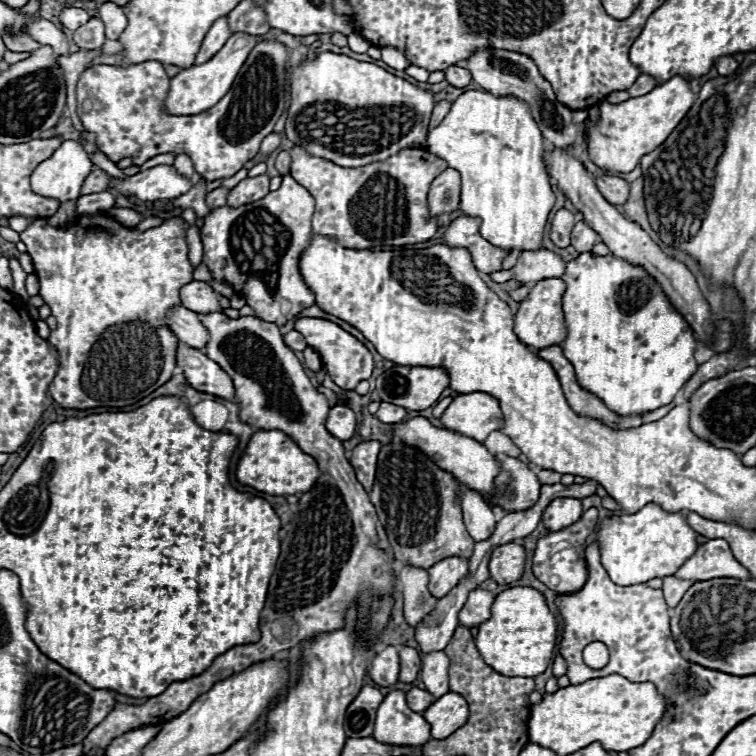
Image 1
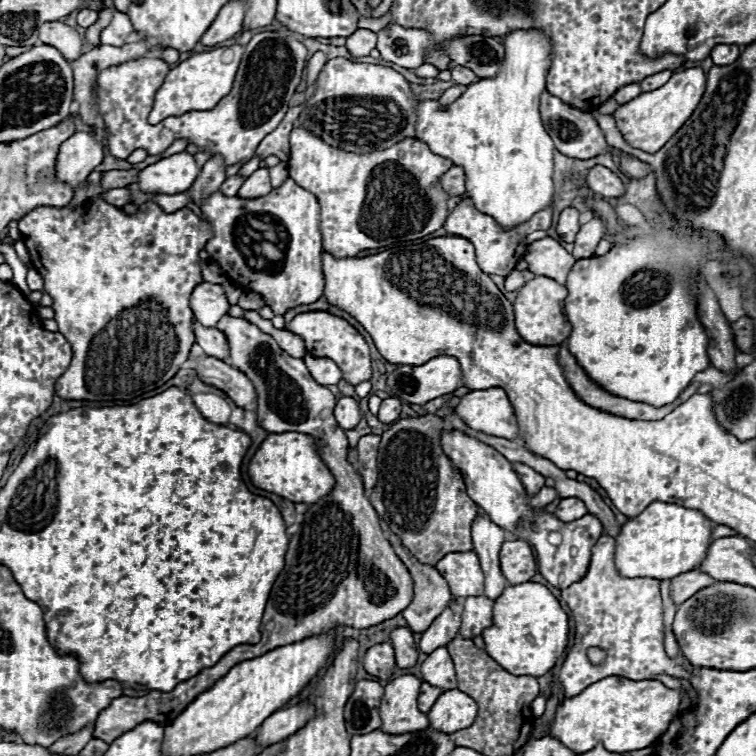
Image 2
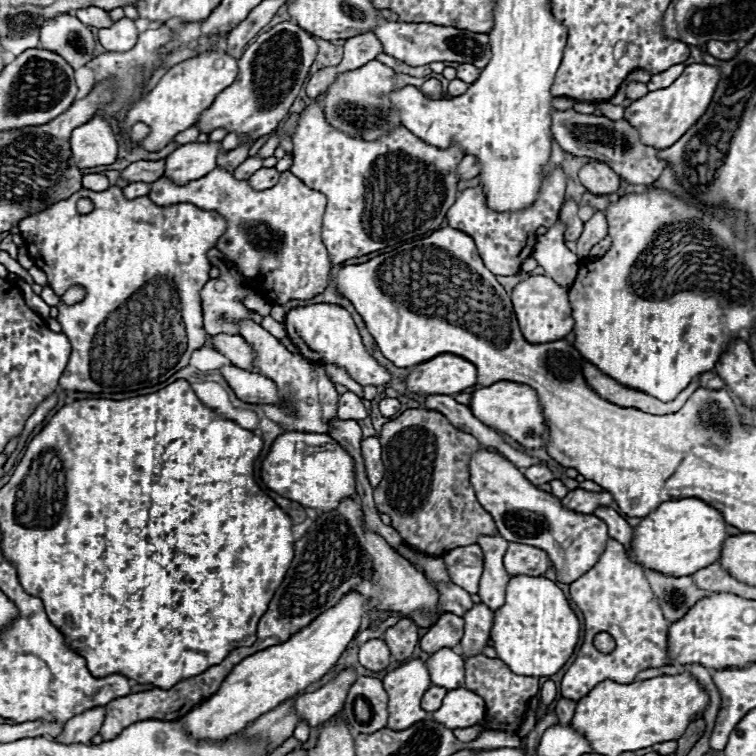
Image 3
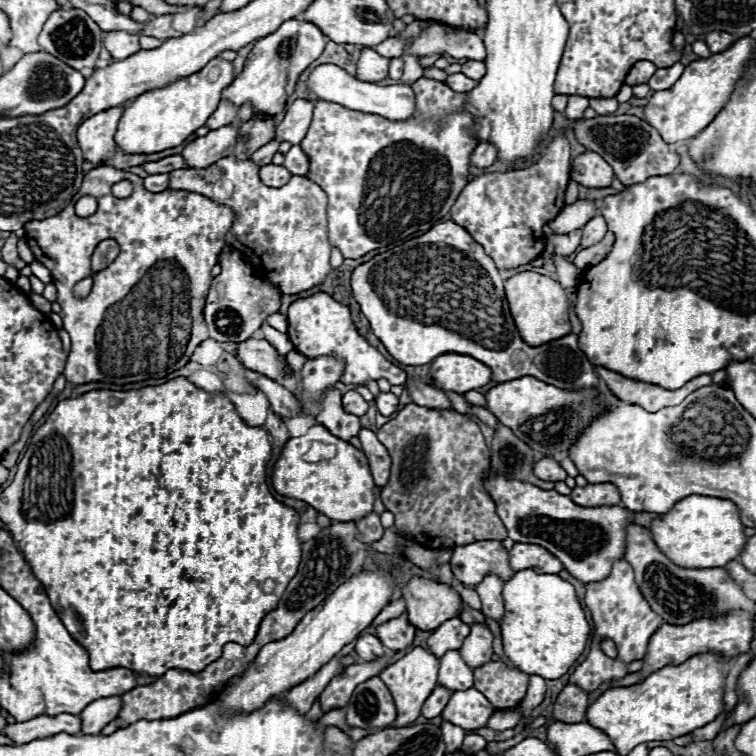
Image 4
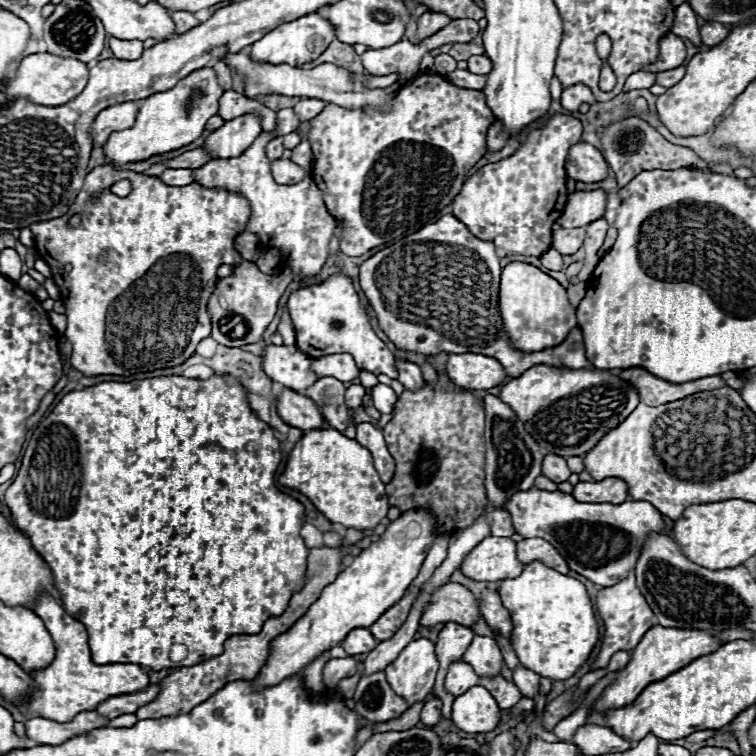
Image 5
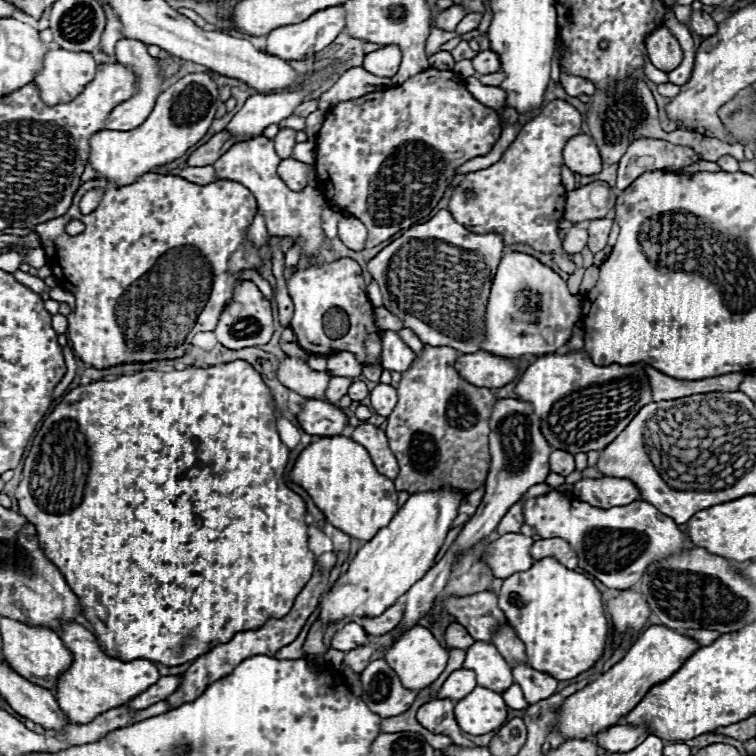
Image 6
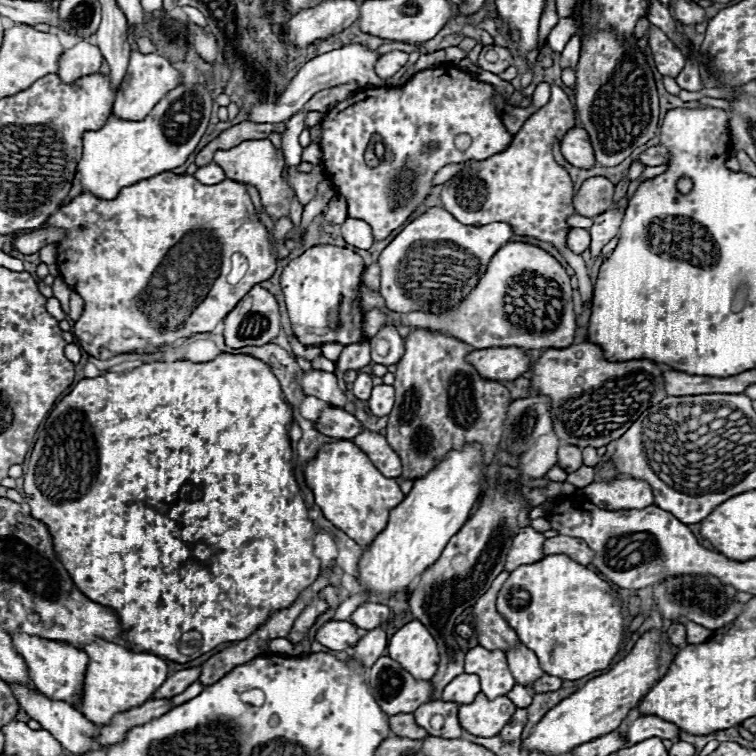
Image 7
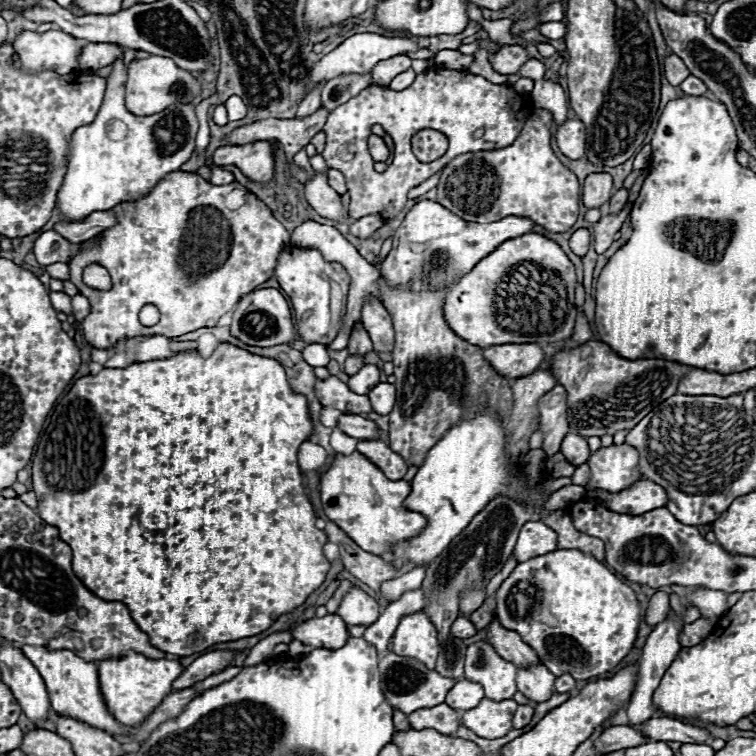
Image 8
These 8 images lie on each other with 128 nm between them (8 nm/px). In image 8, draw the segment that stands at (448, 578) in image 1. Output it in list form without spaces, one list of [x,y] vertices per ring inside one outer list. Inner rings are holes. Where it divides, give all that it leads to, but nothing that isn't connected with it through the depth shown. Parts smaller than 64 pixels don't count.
[[[526,522],[520,530],[518,542],[514,546],[514,556],[518,562],[526,562],[536,554],[548,554],[548,550],[558,548],[558,534],[544,522]]]

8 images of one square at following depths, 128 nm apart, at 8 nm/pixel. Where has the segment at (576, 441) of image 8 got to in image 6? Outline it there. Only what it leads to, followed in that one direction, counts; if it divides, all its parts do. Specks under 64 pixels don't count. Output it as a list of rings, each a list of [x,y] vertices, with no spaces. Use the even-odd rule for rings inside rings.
[[[554,450],[550,454],[550,470],[556,472],[556,474],[562,474],[562,476],[568,476],[576,470],[576,464],[574,464],[574,454],[568,454],[564,450]]]

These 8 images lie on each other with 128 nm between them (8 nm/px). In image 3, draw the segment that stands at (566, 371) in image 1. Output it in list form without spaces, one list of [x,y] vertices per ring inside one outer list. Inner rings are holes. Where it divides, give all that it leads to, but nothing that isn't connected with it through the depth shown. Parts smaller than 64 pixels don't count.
[[[584,362],[582,370],[584,370],[584,378],[590,384],[590,388],[594,388],[604,400],[608,400],[612,404],[618,404],[618,406],[626,406],[626,408],[638,408],[638,410],[648,412],[648,414],[670,414],[670,412],[676,412],[676,410],[680,410],[684,406],[684,402],[690,398],[690,394],[696,388],[700,388],[700,378],[694,378],[672,402],[660,402],[658,398],[652,398],[650,394],[644,394],[640,390],[634,390],[634,388],[618,384],[610,376],[602,374],[590,362]]]

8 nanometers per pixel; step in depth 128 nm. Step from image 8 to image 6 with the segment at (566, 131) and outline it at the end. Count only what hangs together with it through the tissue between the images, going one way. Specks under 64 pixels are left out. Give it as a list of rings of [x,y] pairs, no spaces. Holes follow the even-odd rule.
[[[586,134],[572,136],[564,146],[564,164],[582,176],[598,174],[602,170],[602,160],[596,144]]]

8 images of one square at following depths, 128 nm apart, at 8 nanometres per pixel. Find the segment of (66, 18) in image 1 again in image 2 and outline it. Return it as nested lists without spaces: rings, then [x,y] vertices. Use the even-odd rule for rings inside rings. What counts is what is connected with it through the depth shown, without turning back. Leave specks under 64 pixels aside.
[[[90,8],[82,9],[78,11],[77,23],[82,28],[88,28],[88,26],[92,26],[96,22],[96,18],[98,18],[98,12],[96,10],[90,10]]]

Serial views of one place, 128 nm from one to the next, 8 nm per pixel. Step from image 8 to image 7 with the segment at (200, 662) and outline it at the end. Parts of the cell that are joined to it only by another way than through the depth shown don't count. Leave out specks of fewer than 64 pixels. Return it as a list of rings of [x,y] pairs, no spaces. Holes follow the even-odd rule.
[[[194,666],[194,668],[186,668],[186,670],[180,670],[180,672],[168,676],[168,680],[154,694],[154,698],[172,698],[172,696],[182,694],[192,682],[198,680],[200,670],[202,670],[202,666]]]

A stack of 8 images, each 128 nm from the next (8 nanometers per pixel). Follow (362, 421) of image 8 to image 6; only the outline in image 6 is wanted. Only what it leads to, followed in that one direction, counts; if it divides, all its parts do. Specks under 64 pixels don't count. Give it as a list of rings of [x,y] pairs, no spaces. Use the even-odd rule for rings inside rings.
[[[306,400],[298,414],[304,432],[316,436],[342,436],[348,428],[348,416],[330,402]]]

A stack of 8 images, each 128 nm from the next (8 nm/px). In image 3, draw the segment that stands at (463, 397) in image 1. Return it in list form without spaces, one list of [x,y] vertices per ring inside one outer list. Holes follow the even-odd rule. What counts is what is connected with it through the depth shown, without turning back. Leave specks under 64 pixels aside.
[[[502,380],[502,382],[496,382],[492,386],[480,388],[480,390],[472,392],[470,410],[478,420],[482,420],[484,424],[494,426],[500,432],[512,436],[514,440],[518,440],[526,448],[544,448],[548,438],[550,438],[550,430],[546,426],[546,418],[542,416],[538,394],[528,384]]]

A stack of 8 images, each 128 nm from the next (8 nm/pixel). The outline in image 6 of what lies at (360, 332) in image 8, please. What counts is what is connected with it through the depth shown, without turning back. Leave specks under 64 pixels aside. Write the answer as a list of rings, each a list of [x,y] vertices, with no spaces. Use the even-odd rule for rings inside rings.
[[[336,352],[328,358],[328,372],[332,376],[346,376],[346,378],[356,378],[362,374],[364,364],[356,360],[354,354],[348,352]]]

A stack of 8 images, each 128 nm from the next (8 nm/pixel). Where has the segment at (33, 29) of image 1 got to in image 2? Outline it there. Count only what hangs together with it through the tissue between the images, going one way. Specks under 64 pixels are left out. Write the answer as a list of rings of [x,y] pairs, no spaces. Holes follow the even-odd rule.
[[[46,22],[40,26],[40,40],[48,46],[54,46],[62,52],[62,56],[72,62],[72,58],[80,58],[82,54],[82,44],[84,44],[84,36],[64,24],[64,22]]]

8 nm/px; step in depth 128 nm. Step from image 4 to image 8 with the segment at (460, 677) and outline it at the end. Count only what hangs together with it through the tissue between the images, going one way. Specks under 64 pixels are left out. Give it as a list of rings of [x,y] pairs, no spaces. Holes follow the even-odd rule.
[[[458,680],[452,690],[446,694],[446,704],[454,710],[472,710],[476,708],[484,698],[484,690],[476,682]]]

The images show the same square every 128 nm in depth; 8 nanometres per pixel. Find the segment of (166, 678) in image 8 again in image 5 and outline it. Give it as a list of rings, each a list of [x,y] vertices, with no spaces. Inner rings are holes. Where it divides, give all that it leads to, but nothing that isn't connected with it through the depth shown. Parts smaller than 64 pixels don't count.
[[[42,596],[32,608],[44,620],[48,632],[54,638],[56,658],[46,670],[32,674],[34,682],[38,684],[38,690],[34,692],[32,700],[22,706],[24,714],[30,714],[30,716],[36,714],[36,716],[50,718],[56,722],[70,722],[76,714],[84,710],[96,710],[96,706],[100,706],[104,698],[112,698],[116,694],[132,694],[150,684],[148,672],[140,664],[96,664],[92,662],[86,626],[70,618],[52,596]]]

